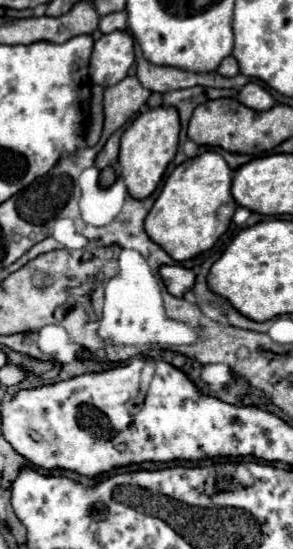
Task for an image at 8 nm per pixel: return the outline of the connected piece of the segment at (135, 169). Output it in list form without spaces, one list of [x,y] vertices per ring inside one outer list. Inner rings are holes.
[[[157,106],[157,108],[149,108],[147,112],[141,112],[131,122],[131,126],[123,132],[119,164],[121,164],[121,174],[125,178],[127,190],[133,198],[137,200],[147,198],[157,188],[169,162],[175,158],[179,130],[181,130],[181,124],[179,124],[177,110],[169,106]]]

